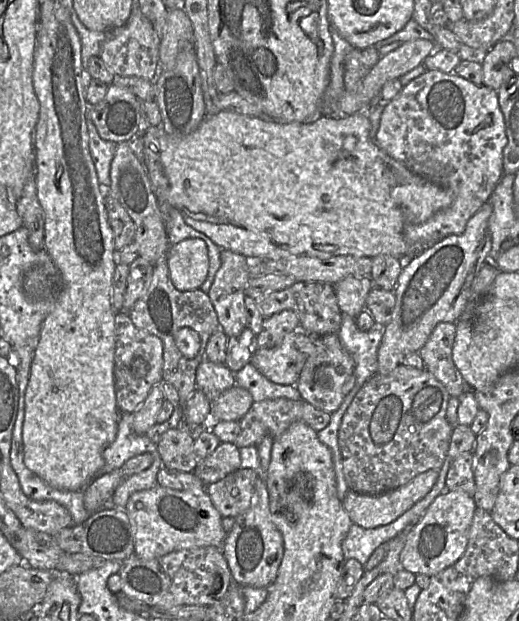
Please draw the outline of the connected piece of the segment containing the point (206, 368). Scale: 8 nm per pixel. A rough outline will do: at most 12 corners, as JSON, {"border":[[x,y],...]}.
{"border":[[205,358],[197,367],[196,389],[211,402],[235,384],[226,364]]}

